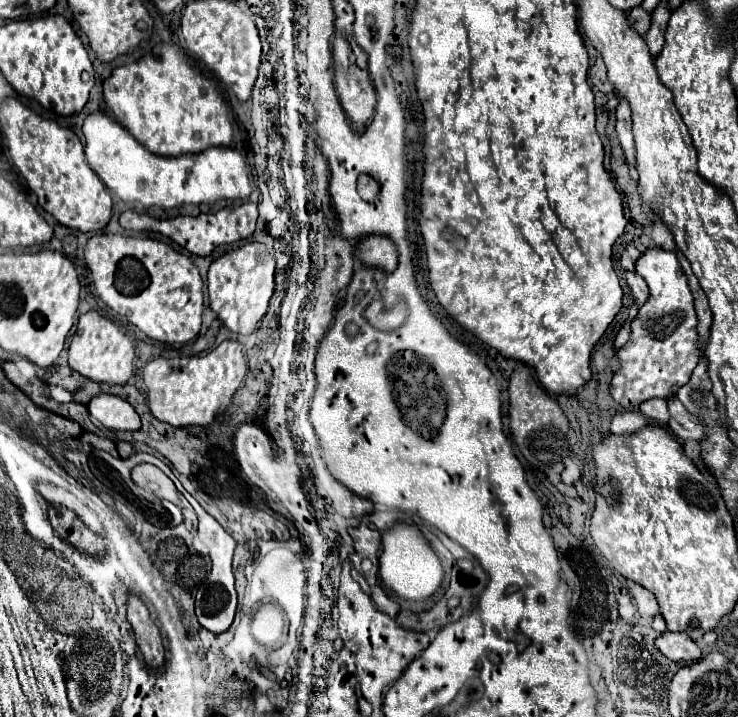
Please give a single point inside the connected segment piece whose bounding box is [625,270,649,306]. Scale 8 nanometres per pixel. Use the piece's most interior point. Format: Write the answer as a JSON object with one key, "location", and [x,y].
{"location":[637,284]}

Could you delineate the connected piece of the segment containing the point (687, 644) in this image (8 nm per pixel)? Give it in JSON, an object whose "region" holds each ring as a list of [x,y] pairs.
{"region":[[[665,630],[657,636],[655,646],[665,654],[671,662],[695,662],[701,658],[701,648],[695,640],[691,640],[685,632]]]}

